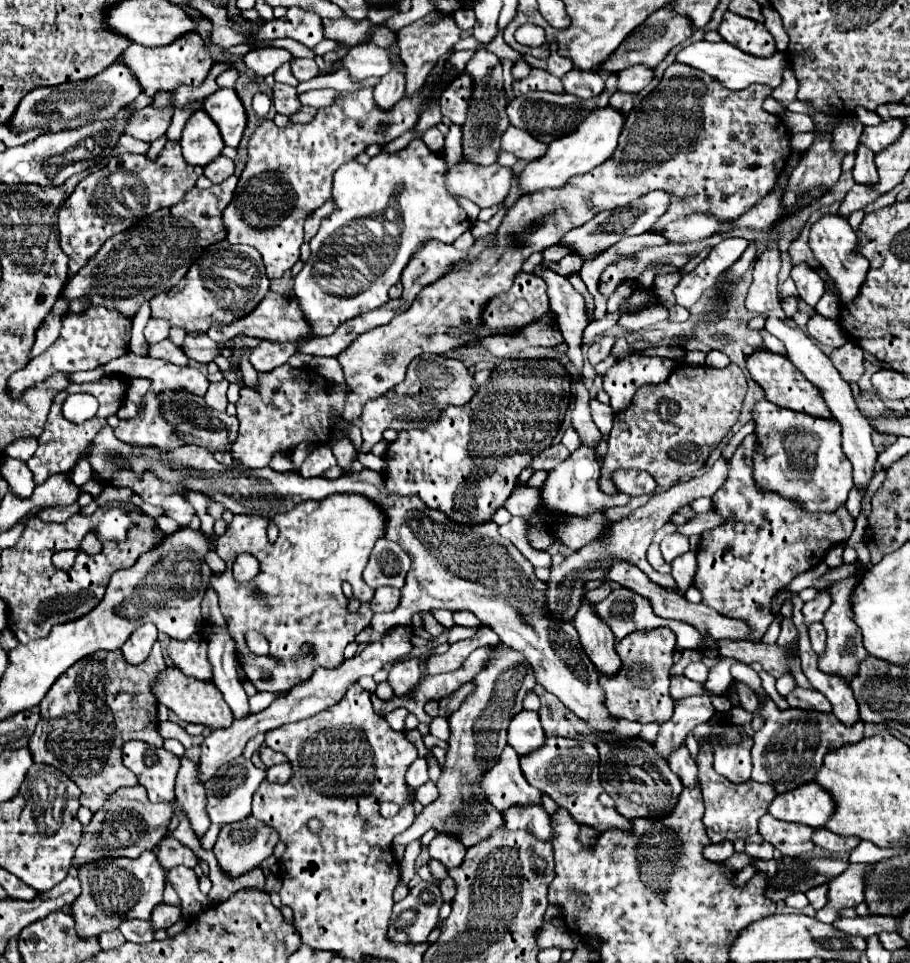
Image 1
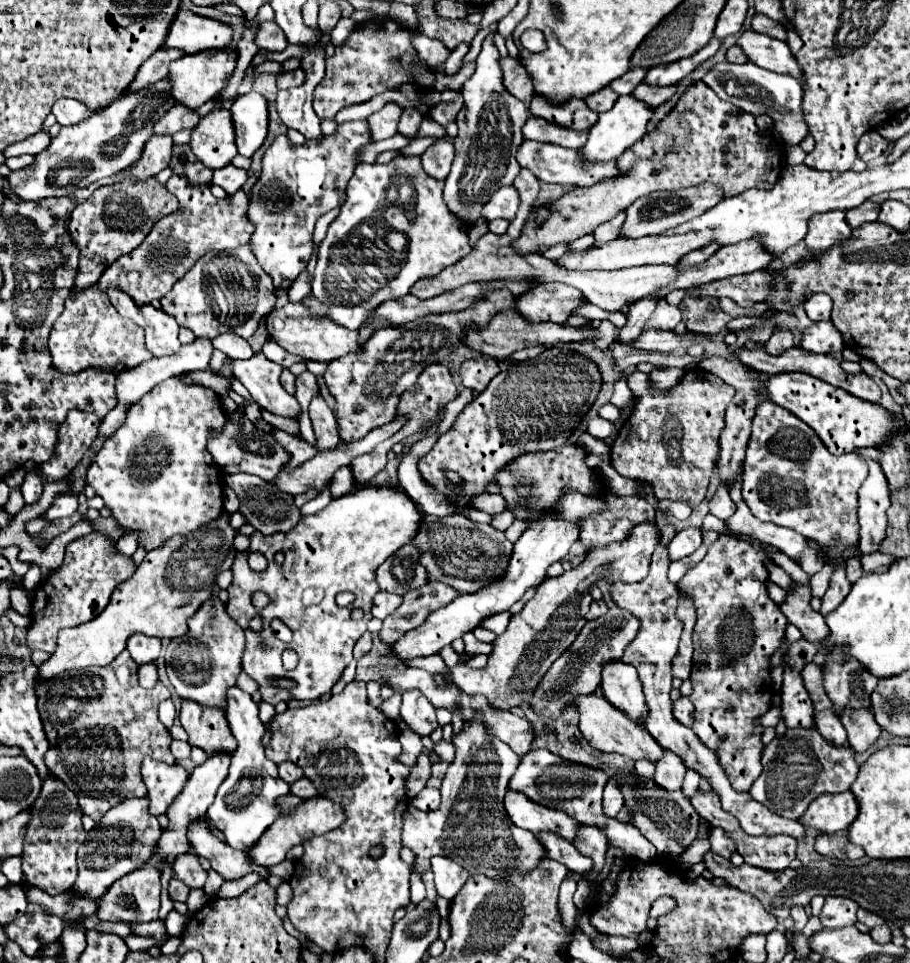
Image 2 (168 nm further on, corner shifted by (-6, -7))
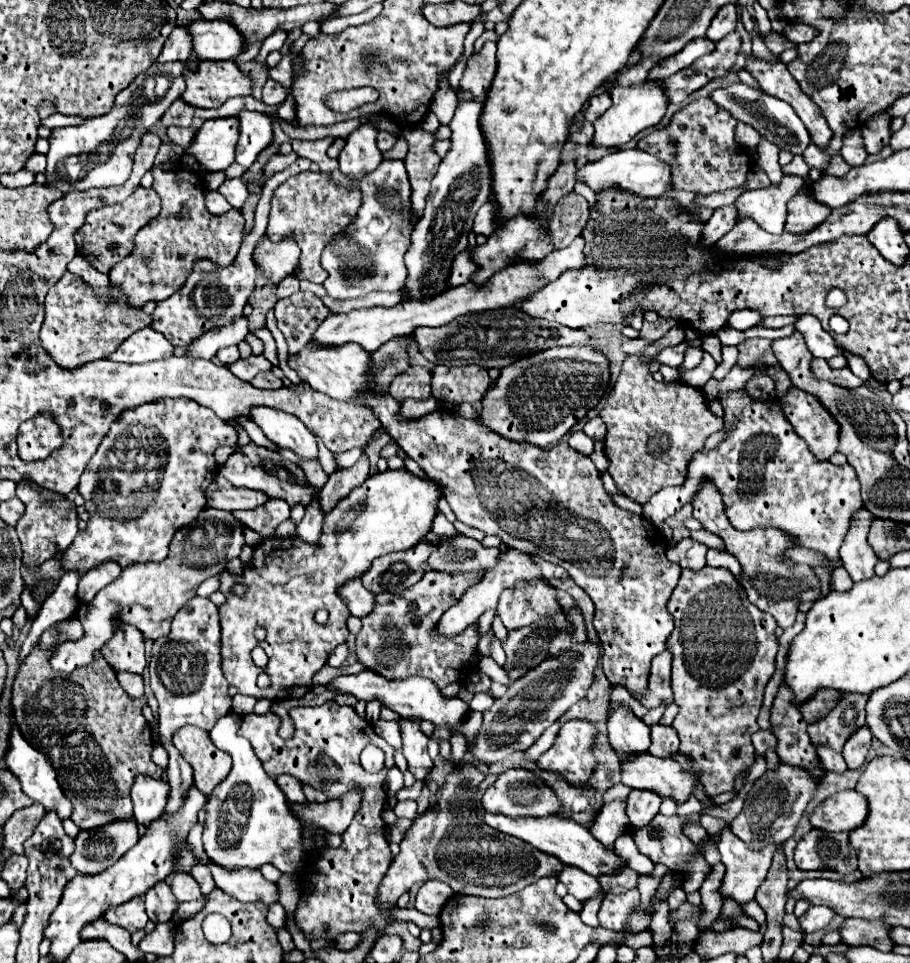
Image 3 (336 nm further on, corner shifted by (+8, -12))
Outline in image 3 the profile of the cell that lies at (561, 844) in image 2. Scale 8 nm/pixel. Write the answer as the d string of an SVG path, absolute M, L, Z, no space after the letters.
M565 866L563 872L559 874L559 882L563 882L567 886L567 892L573 894L579 902L591 900L601 890L601 884L597 882L597 878L569 866Z

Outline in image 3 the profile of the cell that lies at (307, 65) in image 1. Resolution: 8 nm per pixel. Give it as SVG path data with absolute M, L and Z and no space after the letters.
M267 80L267 84L263 86L263 104L281 104L281 100L285 100L285 90L279 82L275 80Z

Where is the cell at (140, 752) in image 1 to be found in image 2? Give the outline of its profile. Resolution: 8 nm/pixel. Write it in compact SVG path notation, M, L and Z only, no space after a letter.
M145 757L141 763L141 777L149 791L151 801L151 815L165 815L167 807L175 801L175 797L181 793L189 773L181 765L167 765L163 761L157 761L153 757Z

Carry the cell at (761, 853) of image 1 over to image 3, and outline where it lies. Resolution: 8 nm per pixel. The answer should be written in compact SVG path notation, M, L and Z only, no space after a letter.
M701 816L701 826L709 832L709 834L719 834L721 832L721 862L725 864L725 876L721 880L721 886L719 886L719 894L723 900L727 898L733 898L735 902L749 902L755 898L755 892L757 888L761 886L761 882L765 880L767 876L767 870L771 866L771 860L773 860L773 852L777 850L777 844L769 844L767 848L763 848L761 852L753 852L749 850L737 836L733 836L733 832L729 830L727 822L725 820L719 820L719 818L713 818L713 816Z

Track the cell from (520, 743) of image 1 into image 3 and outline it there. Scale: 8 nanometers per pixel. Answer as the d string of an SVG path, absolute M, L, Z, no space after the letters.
M363 670L359 674L343 674L343 676L333 678L331 682L327 682L327 688L333 692L339 692L339 694L357 696L357 700L365 700L365 702L379 700L383 706L391 708L393 712L397 712L403 718L415 716L421 720L429 720L433 724L453 724L455 730L461 730L465 734L469 744L475 740L479 726L481 726L481 712L469 710L467 702L463 702L459 698L443 698L431 680L419 678L419 676L405 678L405 680L387 680L383 676L377 676L377 672Z

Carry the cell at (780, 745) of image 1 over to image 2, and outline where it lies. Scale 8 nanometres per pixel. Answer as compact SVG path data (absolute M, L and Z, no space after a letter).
M815 727L787 729L783 737L775 737L763 749L763 773L751 785L749 793L755 801L769 807L773 813L799 819L809 803L821 793L843 793L851 787L859 771L851 747L831 747Z

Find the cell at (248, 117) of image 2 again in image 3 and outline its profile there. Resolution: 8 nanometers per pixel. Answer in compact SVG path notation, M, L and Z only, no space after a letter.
M241 112L239 126L241 136L237 144L237 162L249 168L257 156L273 142L273 124L261 112Z

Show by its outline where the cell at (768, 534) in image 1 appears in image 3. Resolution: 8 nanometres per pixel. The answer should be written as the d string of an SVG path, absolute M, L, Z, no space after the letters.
M709 566L699 572L681 572L679 584L669 600L669 612L675 618L675 630L665 646L673 654L671 686L675 704L679 706L673 728L681 740L679 752L693 760L693 768L709 796L729 792L733 790L737 774L755 762L751 734L759 730L757 714L763 702L763 690L775 672L775 656L779 650L779 640L775 636L777 624L767 612L753 612L751 602L729 570Z

